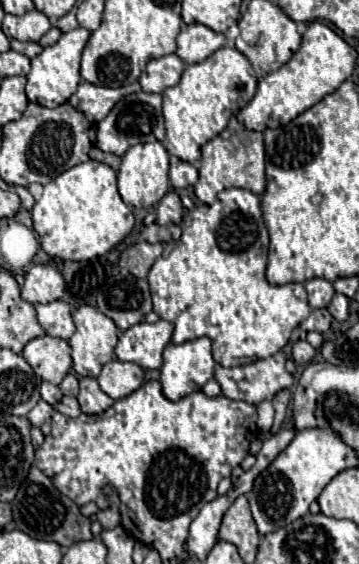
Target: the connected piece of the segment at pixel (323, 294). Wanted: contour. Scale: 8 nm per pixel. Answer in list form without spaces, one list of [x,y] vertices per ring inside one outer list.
[[[312,278],[312,280],[304,282],[304,286],[306,286],[308,302],[312,308],[326,308],[334,296],[332,282],[328,282],[324,278]]]

